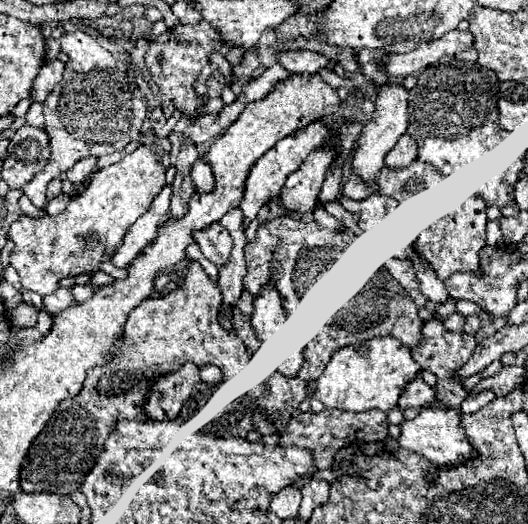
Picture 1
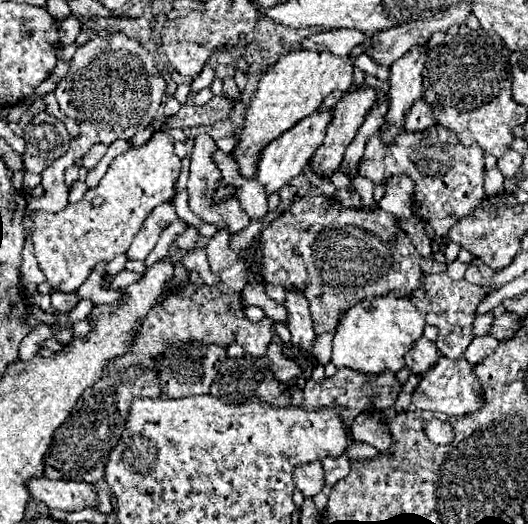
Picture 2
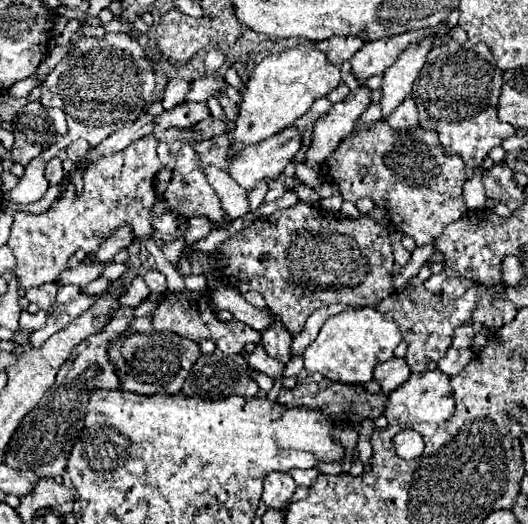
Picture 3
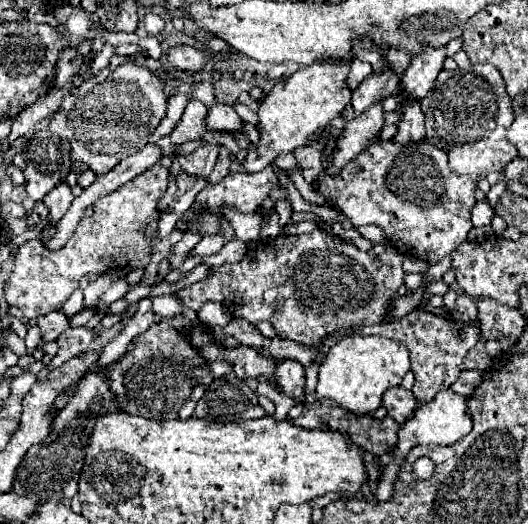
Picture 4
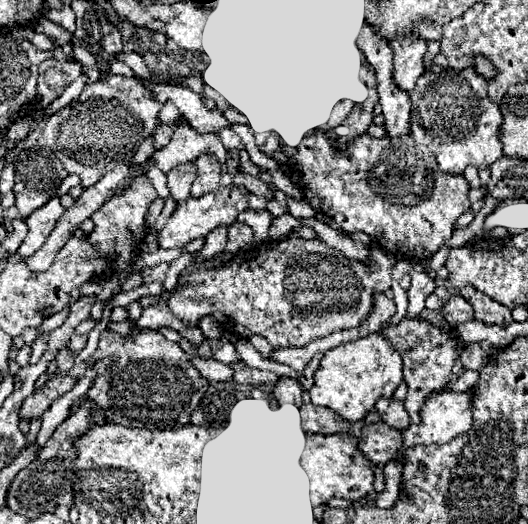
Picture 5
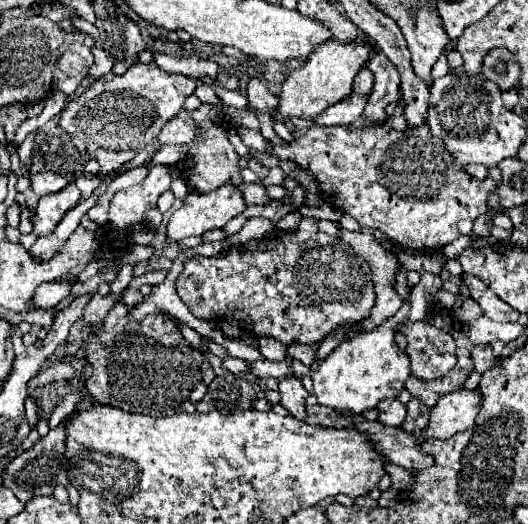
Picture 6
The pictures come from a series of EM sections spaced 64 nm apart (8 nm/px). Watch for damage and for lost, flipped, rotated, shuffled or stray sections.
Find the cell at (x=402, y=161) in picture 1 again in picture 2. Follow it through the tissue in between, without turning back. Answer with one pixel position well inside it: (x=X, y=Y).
(x=421, y=117)

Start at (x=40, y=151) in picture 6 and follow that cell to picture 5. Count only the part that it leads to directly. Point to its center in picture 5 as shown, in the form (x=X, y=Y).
(x=39, y=173)

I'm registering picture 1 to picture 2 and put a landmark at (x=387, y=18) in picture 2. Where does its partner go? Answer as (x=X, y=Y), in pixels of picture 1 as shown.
(x=377, y=45)

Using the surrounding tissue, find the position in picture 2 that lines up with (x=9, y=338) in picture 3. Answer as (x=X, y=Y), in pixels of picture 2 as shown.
(x=36, y=348)

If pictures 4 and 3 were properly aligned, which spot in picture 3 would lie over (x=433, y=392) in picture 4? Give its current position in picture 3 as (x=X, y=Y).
(x=422, y=369)

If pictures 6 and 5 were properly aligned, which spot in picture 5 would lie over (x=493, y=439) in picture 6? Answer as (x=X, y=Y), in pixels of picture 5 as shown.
(x=490, y=438)

